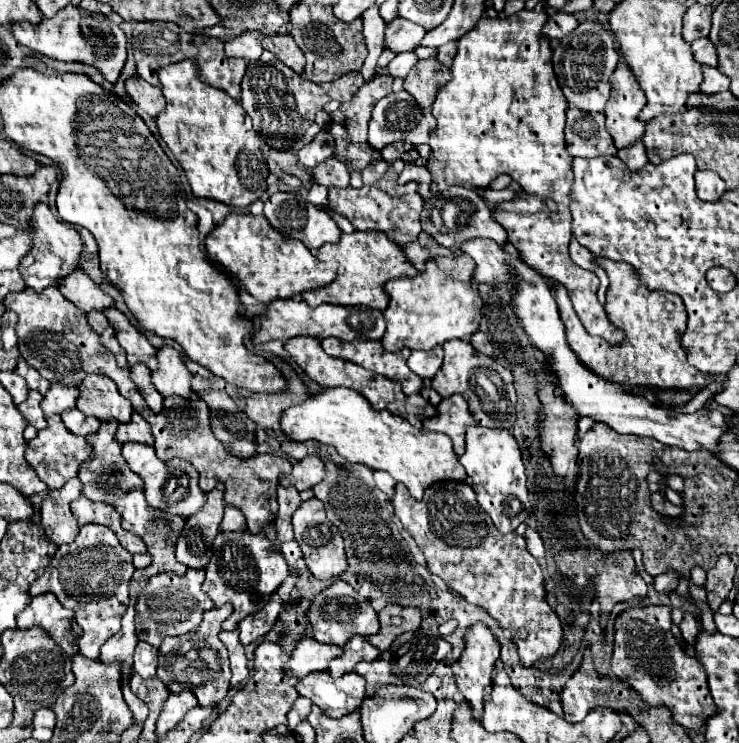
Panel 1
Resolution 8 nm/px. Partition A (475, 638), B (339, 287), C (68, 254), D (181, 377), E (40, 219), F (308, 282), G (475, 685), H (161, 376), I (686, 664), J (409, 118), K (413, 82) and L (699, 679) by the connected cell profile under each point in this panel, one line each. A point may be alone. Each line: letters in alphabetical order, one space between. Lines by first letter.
A G
B
C E
D H
F
I L
J
K

